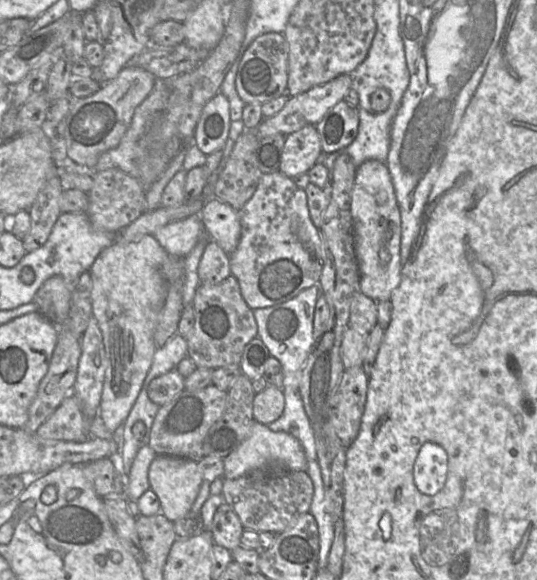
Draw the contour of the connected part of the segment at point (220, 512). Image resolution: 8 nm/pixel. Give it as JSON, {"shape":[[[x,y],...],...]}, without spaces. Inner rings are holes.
{"shape":[[[222,503],[215,512],[211,535],[214,544],[232,551],[241,545],[240,539],[244,527],[232,507]]]}

